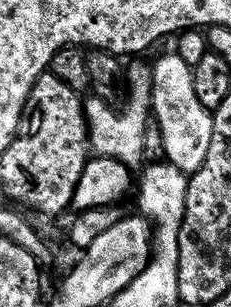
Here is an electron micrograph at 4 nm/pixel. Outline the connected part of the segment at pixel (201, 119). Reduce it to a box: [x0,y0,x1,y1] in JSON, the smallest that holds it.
[151,54,214,174]

